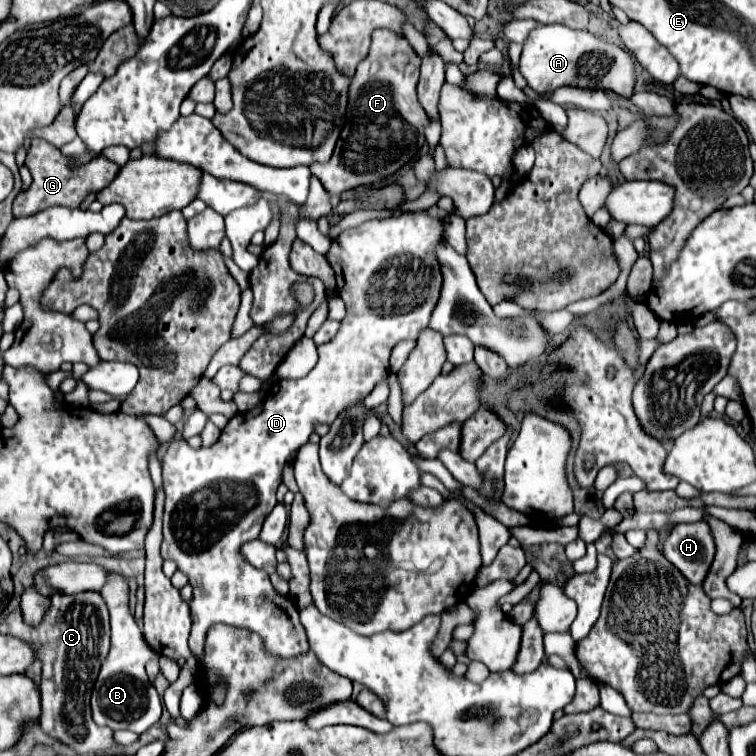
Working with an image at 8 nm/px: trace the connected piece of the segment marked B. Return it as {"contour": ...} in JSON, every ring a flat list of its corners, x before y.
{"contour":[[112,572,108,584,100,592,110,610,112,624,112,646,100,668,98,680,92,690,92,716,100,726,108,726,112,730,132,730,136,734,146,732,160,720,162,700,154,686,150,686,144,664,150,658,158,658,158,654,146,644,138,624,134,622,128,610,128,582,124,576]]}

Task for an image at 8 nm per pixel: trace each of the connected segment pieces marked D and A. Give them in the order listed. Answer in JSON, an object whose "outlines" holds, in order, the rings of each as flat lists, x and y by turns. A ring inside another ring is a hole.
{"outlines":[[[408,212,384,220,368,220,356,228,342,232,332,240,326,258,336,272,338,294,344,300,348,314,342,320,338,334,318,346,318,364,298,380,276,380,260,406,250,412,236,414,222,430,220,438,208,448,190,448,186,440,172,440,162,458,162,478,166,490,164,508,164,542,162,558,172,558,182,570,192,588,192,634,190,650,196,656,204,652,204,636,212,624,230,624,256,632,268,652,292,658,308,650,306,632,298,620,298,608,290,598,272,590,272,583,264,570,254,568,242,556,242,544,260,536,262,522,276,506,276,490,282,482,282,468,288,458,308,442,314,424,332,424,332,420,350,404,364,400,372,388,388,376,388,358,394,344,402,340,416,340,418,332,428,326,430,316,442,292,442,270,436,258,436,246,444,240,444,222,428,212]],[[562,24,538,26,530,32,522,46,520,72,528,80,528,86,542,96,552,96,554,90,562,86,610,90,620,96,632,96,636,86,636,62,630,52,624,52,624,48,598,38,588,30,572,30]]]}

